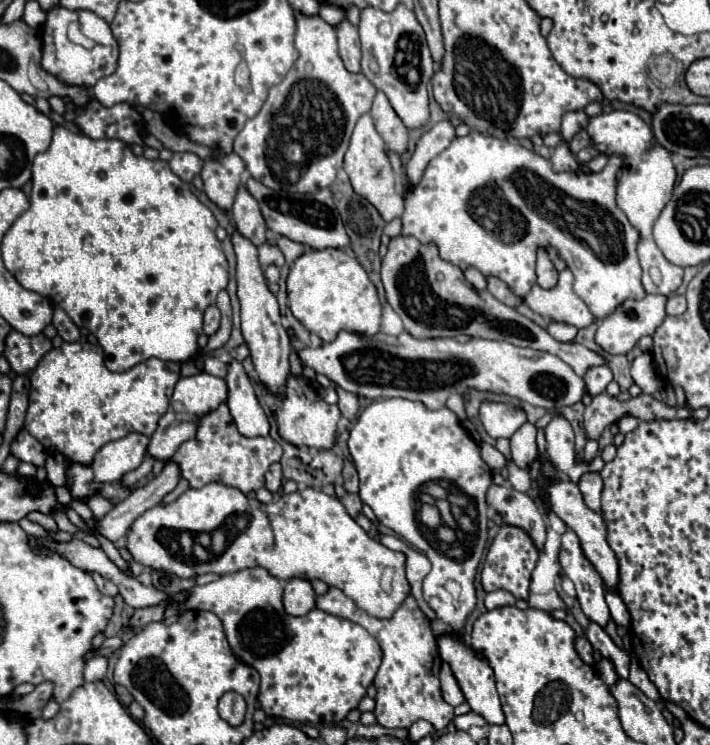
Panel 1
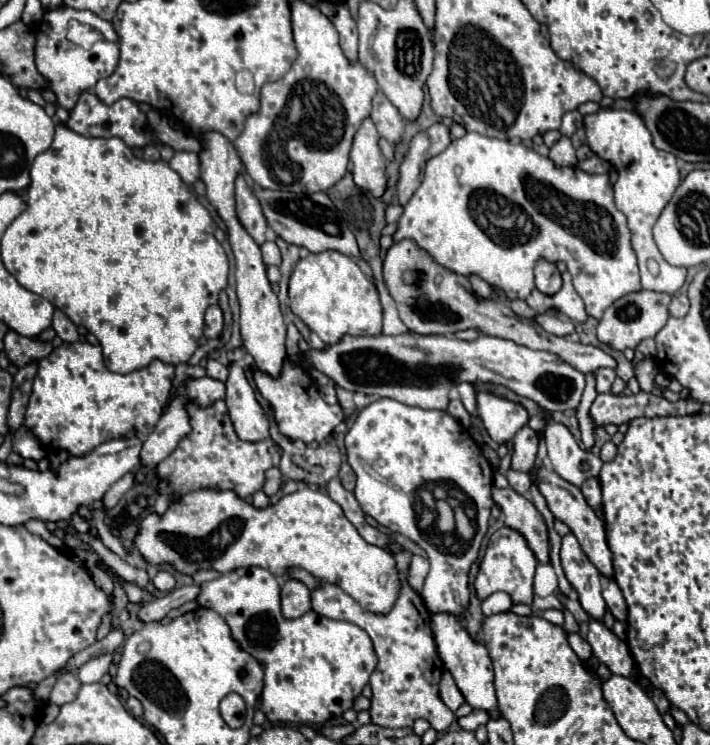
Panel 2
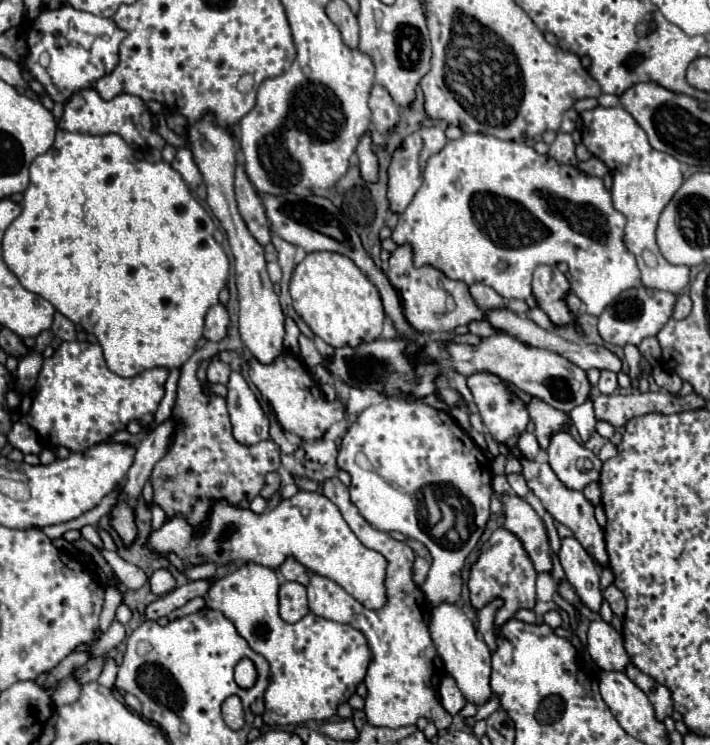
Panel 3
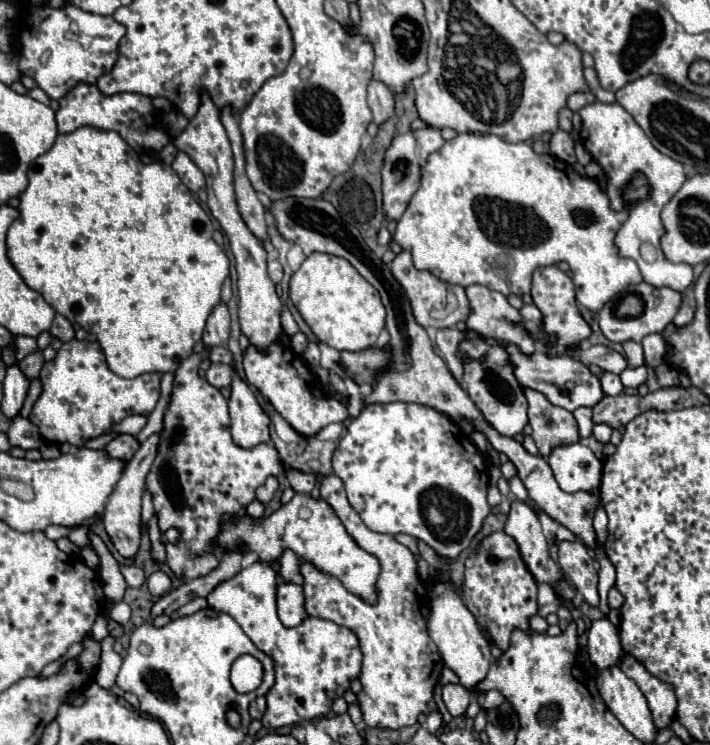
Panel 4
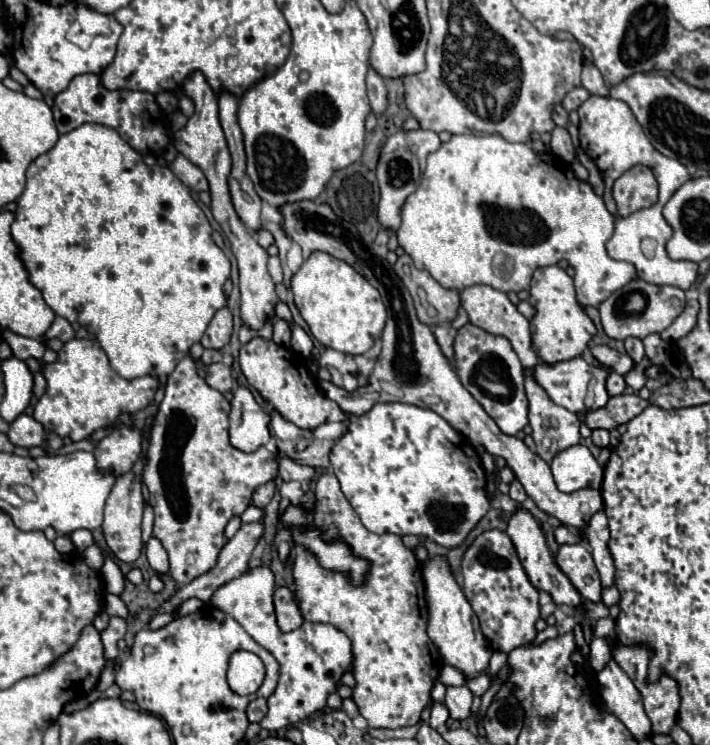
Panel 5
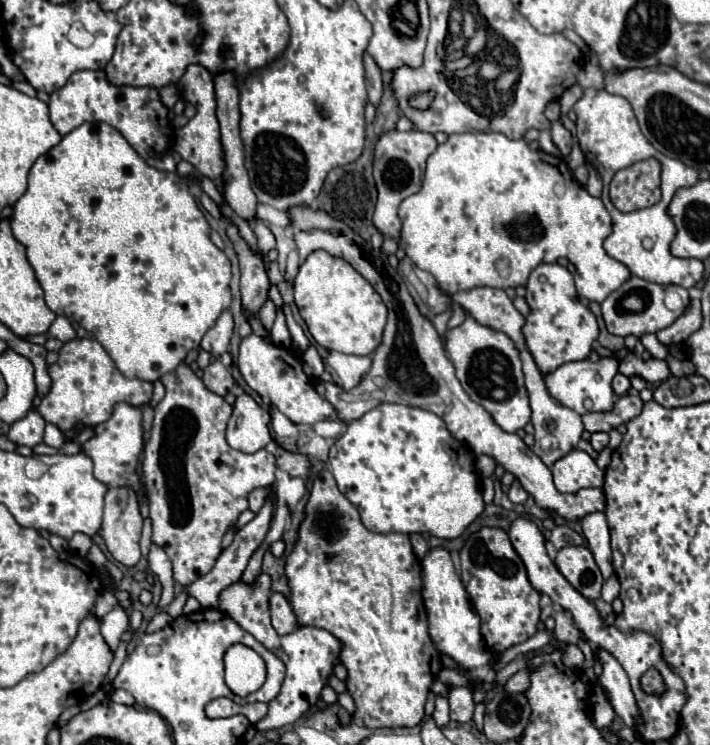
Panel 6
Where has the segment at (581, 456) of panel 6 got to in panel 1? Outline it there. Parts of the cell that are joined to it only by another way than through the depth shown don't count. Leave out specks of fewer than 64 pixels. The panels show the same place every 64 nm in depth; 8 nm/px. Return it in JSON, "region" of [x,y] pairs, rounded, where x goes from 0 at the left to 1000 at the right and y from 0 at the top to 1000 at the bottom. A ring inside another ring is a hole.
{"region":[[[792,558],[780,561],[769,572],[769,607],[777,623],[794,634],[806,647],[814,647],[823,634],[845,634],[851,628],[851,617],[845,612],[837,615],[834,623],[814,620],[808,609],[808,577],[803,566]]]}

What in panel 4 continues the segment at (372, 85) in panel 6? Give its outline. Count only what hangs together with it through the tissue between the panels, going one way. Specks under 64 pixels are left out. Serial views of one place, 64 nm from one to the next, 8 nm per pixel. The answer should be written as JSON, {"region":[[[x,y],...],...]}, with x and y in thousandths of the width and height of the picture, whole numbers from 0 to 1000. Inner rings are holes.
{"region":[[[524,107],[518,115],[518,142],[527,153],[530,169],[549,161],[555,153],[555,129],[552,129],[549,118],[532,107]]]}

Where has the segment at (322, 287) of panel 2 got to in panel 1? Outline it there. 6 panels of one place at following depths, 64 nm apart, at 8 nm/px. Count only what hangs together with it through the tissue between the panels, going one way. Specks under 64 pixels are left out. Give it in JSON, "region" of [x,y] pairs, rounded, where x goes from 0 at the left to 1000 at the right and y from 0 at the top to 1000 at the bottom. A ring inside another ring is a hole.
{"region":[[[456,333],[428,338],[411,354],[403,384],[406,411],[414,427],[434,446],[448,448],[454,459],[468,459],[479,443],[513,451],[527,451],[535,443],[538,411],[530,395],[530,384],[521,379],[507,352],[485,336]]]}

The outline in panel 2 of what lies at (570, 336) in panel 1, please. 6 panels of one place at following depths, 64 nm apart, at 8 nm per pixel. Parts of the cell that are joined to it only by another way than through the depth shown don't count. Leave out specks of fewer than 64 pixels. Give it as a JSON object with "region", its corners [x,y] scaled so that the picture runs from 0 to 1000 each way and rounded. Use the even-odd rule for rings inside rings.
{"region":[[[758,421],[755,432],[775,448],[780,451],[797,451],[808,446],[808,435],[797,424],[783,424],[783,421]]]}

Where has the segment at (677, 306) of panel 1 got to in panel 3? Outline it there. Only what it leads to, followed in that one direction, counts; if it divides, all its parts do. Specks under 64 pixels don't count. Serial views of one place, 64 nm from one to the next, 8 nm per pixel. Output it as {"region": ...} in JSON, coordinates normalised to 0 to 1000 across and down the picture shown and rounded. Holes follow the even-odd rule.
{"region":[[[958,395],[958,397],[952,400],[946,427],[961,430],[961,427],[966,427],[966,424],[972,421],[972,416],[975,416],[975,403],[972,403],[972,397],[969,397],[969,395]]]}

